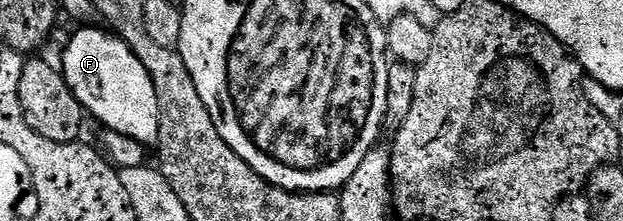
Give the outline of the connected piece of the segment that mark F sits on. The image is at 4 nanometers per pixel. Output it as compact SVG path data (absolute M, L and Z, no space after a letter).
M79 28L67 42L63 50L61 69L63 79L69 84L73 96L82 104L84 111L100 122L100 127L121 132L121 136L129 136L140 142L145 148L151 148L159 141L159 113L157 112L157 92L153 92L153 80L149 80L149 72L145 72L145 64L133 56L133 52L114 33L95 28Z

